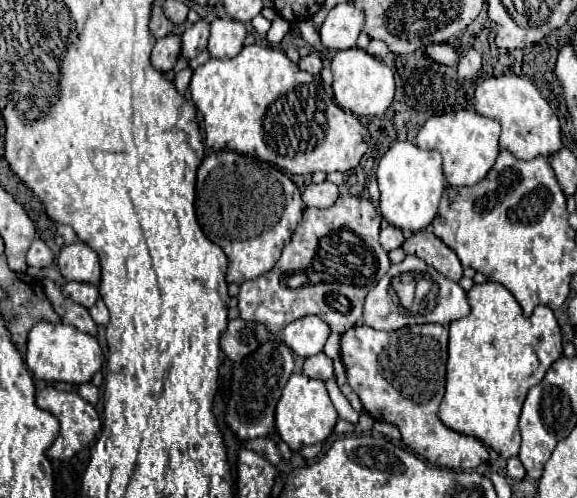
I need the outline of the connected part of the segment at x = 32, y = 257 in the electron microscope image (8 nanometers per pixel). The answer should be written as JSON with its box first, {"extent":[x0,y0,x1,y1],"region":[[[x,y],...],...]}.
{"extent":[26,237,54,269],"region":[[[36,237],[34,243],[30,245],[28,249],[28,255],[26,255],[26,261],[30,267],[38,267],[38,269],[44,269],[44,267],[50,267],[52,261],[54,261],[54,255],[50,251],[50,247],[40,239]]]}

